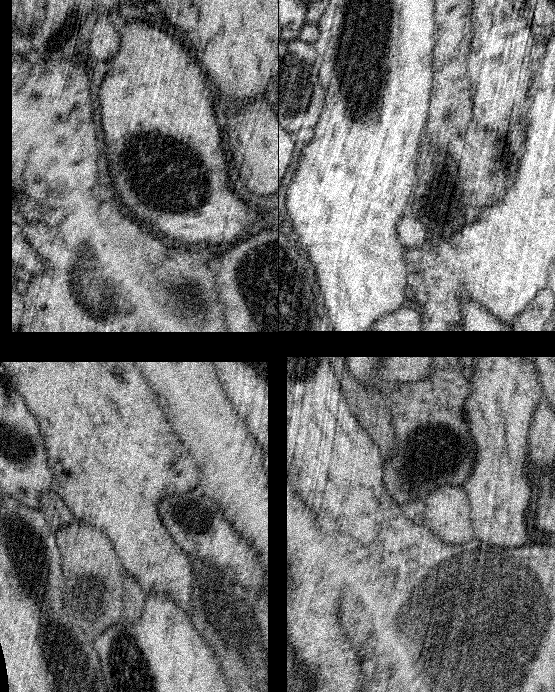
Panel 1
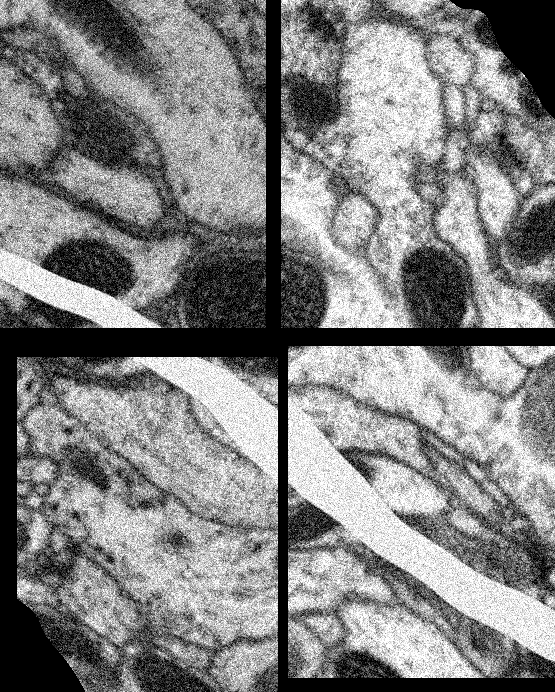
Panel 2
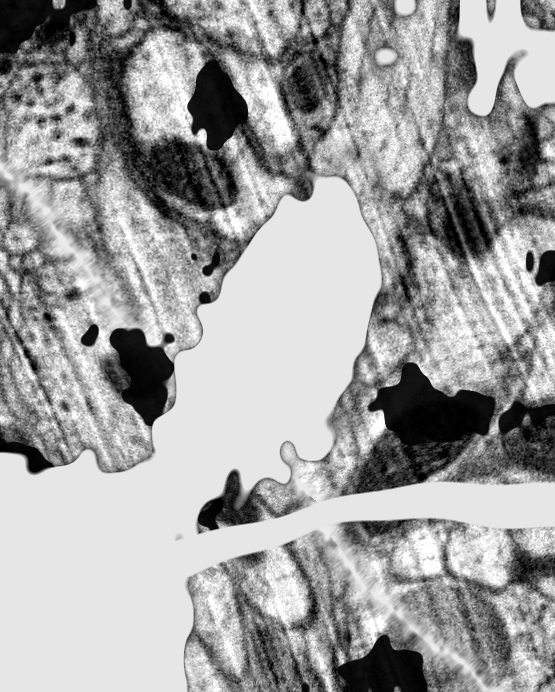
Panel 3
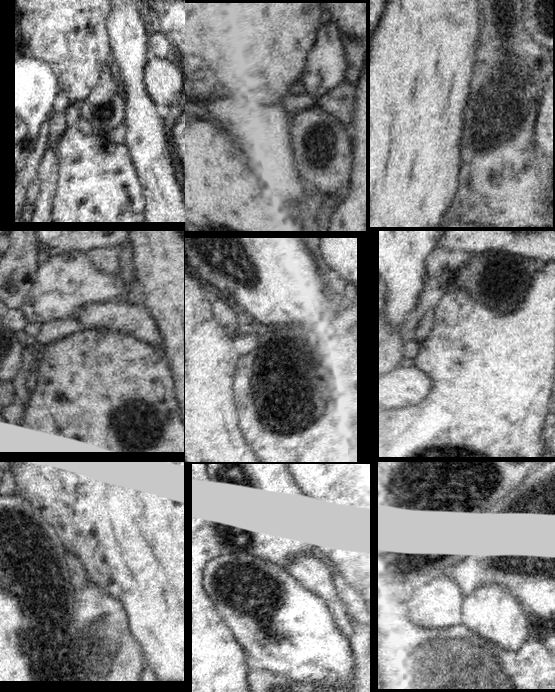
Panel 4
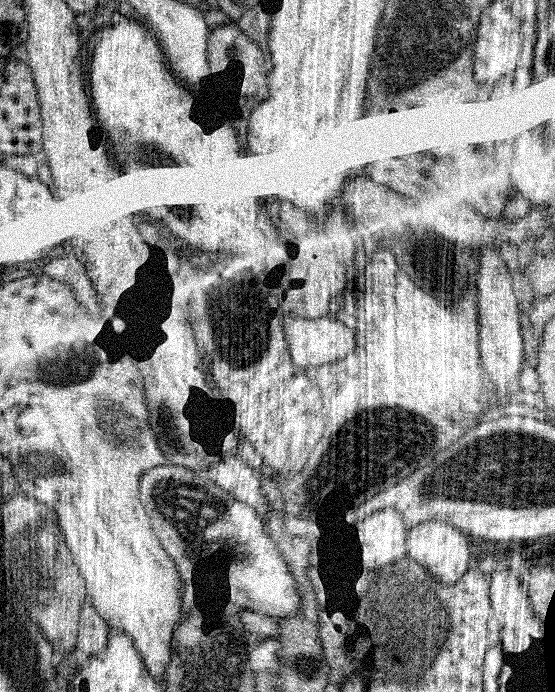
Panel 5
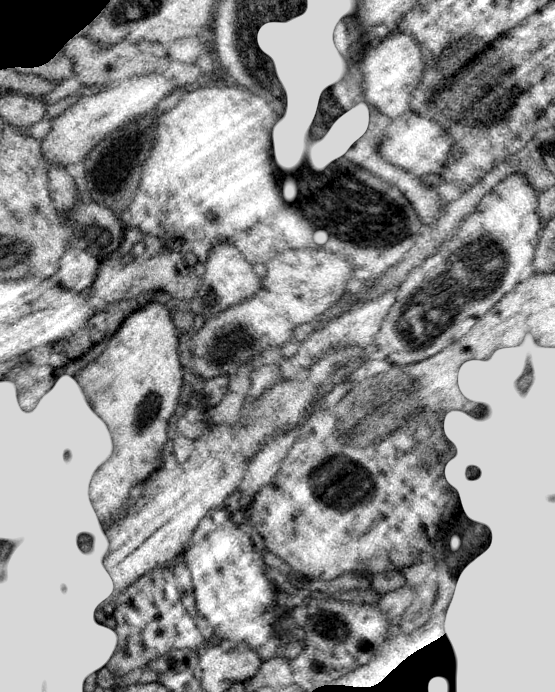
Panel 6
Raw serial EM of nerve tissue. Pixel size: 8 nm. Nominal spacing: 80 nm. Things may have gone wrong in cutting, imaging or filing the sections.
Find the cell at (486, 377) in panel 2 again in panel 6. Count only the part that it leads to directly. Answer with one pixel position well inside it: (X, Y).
(420, 144)

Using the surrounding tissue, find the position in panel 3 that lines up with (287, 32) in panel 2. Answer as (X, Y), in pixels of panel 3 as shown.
(493, 135)

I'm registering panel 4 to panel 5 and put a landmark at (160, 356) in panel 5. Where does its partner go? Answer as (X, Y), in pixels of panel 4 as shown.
(204, 433)

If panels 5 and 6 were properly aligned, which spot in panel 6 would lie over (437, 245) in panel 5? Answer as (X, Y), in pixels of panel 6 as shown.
(89, 186)

